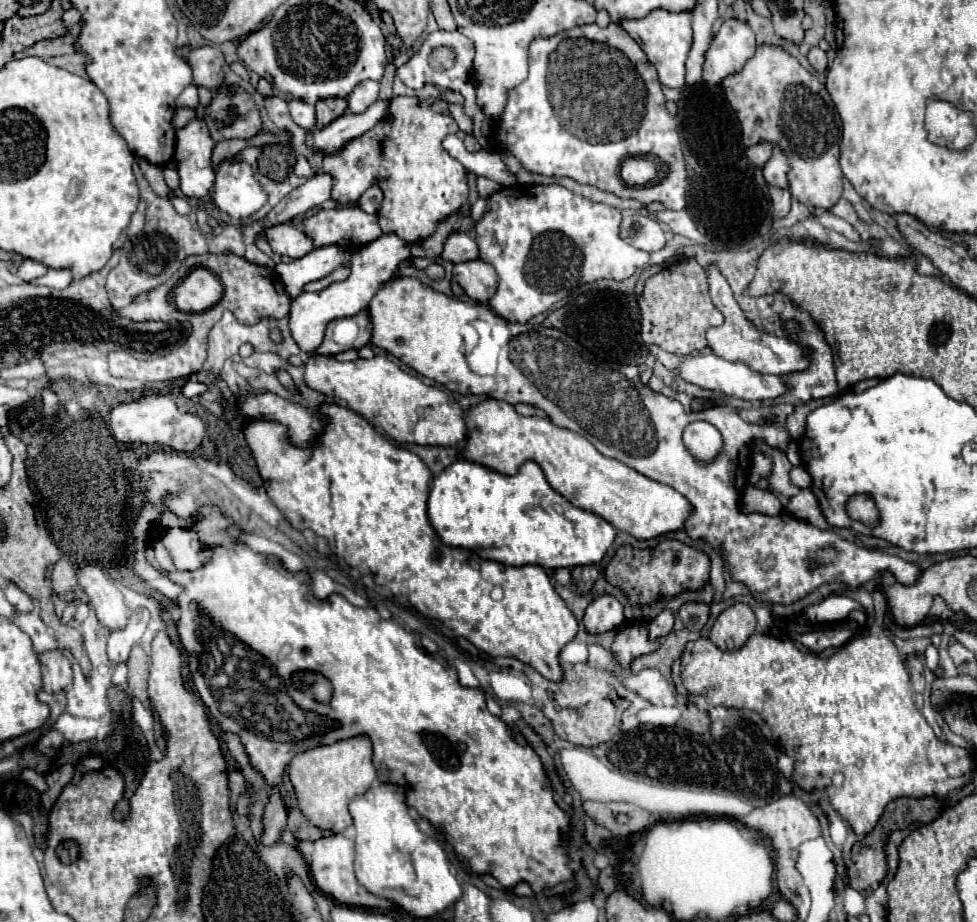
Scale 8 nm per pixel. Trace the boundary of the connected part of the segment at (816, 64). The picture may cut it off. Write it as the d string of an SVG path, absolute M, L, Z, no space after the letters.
M813 48L807 58L809 58L809 64L813 66L815 72L825 72L827 70L827 56L819 48Z

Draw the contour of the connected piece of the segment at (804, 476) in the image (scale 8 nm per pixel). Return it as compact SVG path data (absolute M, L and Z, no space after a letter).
M793 466L791 472L791 482L797 486L797 488L809 488L811 486L811 476L807 474L807 470L803 466Z

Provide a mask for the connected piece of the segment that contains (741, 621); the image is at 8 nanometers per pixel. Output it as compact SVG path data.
M733 604L719 614L715 620L709 640L719 650L737 650L755 632L757 620L747 604Z

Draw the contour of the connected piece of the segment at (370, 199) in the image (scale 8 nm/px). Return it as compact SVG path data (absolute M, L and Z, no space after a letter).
M371 184L371 188L367 188L367 192L359 198L359 206L371 214L375 214L381 208L381 202L383 202L383 192L379 184Z

